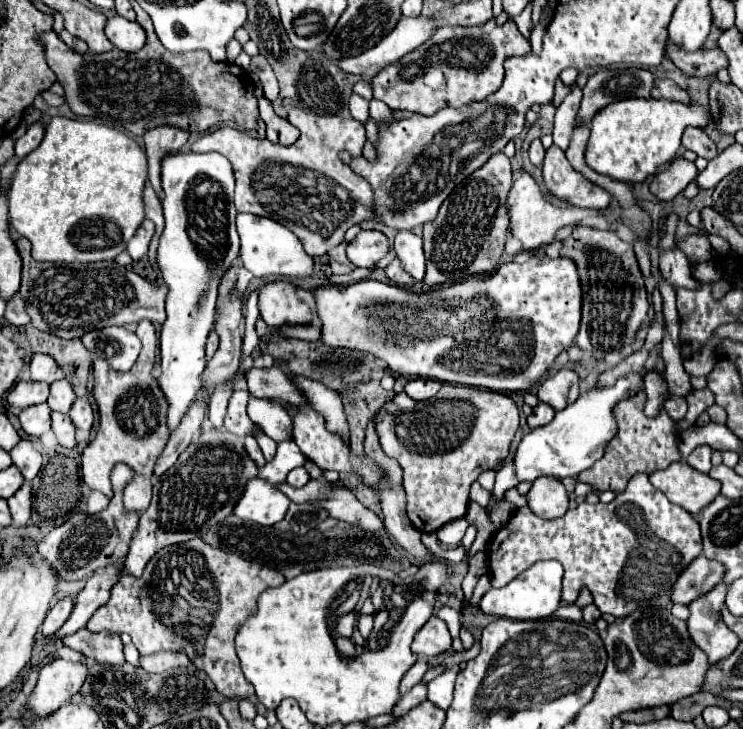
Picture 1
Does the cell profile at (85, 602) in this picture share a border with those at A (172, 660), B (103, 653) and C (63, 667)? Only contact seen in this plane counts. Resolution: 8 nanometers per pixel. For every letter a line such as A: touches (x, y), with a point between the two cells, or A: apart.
A: apart
B: touches (73, 632)
C: apart

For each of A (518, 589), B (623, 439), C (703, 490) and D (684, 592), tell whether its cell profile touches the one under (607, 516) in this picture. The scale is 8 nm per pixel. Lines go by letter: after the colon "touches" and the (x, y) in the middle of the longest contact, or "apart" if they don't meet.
A: touches (532, 565)
B: touches (631, 477)
C: touches (669, 499)
D: touches (679, 576)

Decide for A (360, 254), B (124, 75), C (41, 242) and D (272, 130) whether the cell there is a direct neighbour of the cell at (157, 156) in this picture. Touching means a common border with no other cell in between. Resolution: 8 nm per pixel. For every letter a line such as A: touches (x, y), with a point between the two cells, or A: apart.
A: apart
B: touches (166, 125)
C: touches (147, 161)
D: apart

